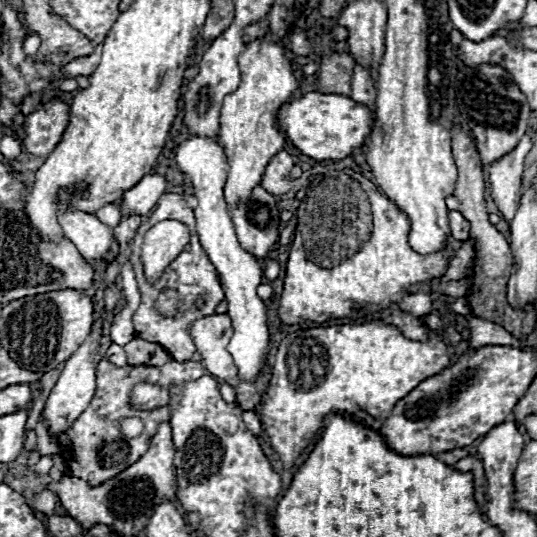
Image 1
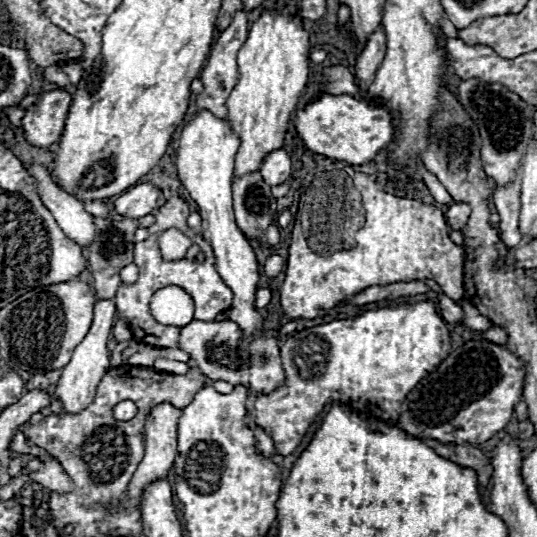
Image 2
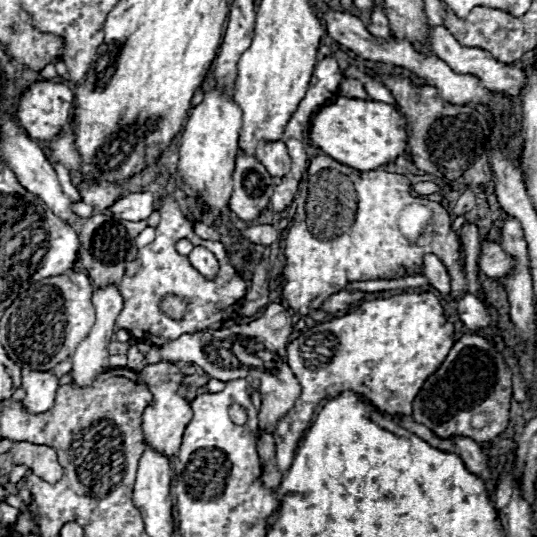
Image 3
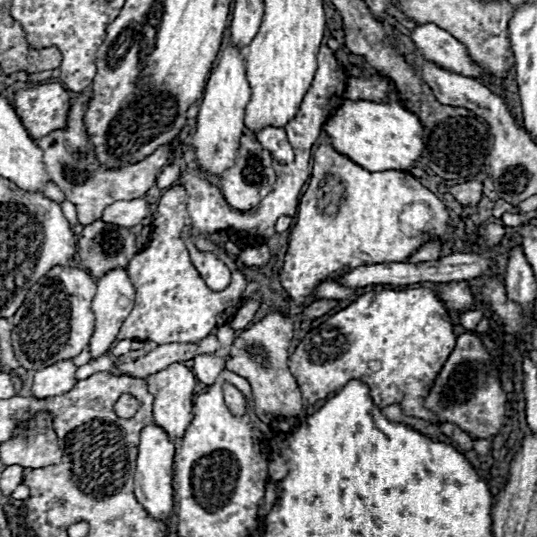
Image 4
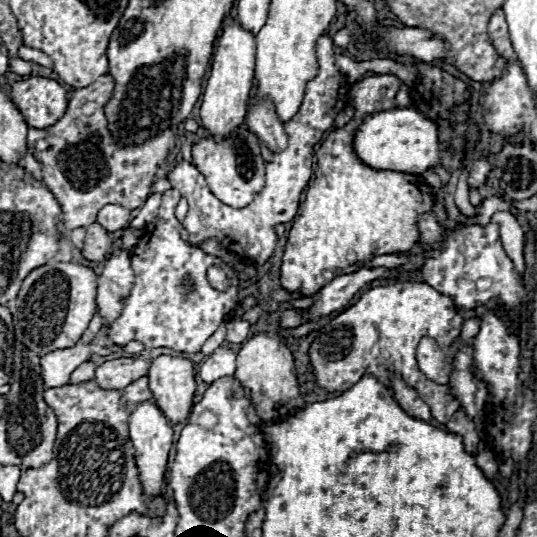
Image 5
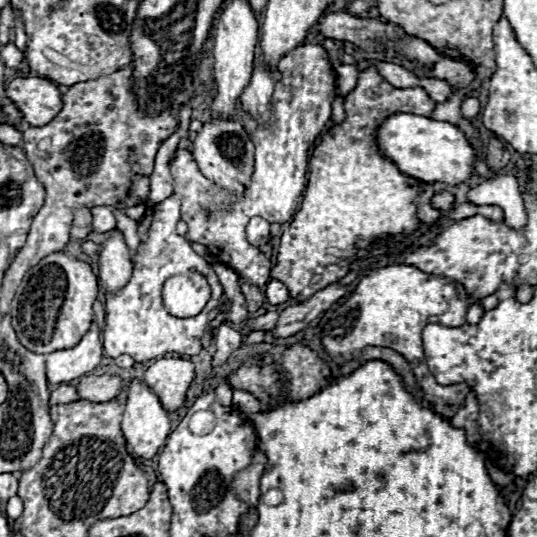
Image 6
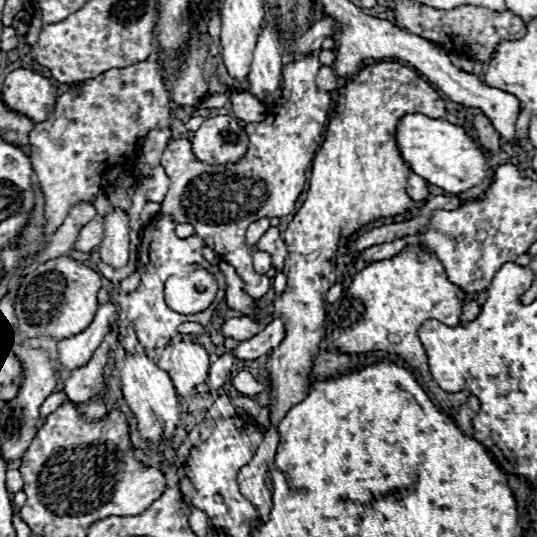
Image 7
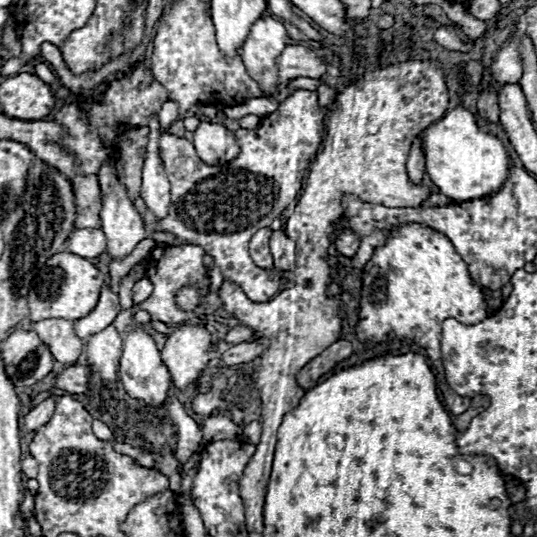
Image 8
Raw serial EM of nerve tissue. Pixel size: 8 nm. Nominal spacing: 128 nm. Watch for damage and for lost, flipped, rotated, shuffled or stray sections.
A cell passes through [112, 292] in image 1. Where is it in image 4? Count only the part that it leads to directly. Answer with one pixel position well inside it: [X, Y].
[103, 246]

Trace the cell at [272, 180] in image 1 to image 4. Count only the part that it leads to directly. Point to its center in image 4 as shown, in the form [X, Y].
[275, 139]

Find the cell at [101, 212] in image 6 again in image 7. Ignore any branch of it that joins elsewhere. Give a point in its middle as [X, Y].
[90, 238]

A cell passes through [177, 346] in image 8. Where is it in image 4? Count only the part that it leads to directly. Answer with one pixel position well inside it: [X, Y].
[173, 388]

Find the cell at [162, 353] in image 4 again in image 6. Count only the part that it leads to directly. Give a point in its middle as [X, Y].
[94, 388]

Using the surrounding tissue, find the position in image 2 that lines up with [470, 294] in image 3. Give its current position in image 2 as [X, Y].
[470, 294]

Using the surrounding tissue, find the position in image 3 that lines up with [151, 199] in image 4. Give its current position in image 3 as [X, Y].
[148, 199]

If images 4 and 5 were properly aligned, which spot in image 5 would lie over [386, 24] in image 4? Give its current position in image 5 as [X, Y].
[388, 25]

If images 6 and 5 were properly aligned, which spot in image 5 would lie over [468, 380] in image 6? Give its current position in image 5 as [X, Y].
[467, 384]

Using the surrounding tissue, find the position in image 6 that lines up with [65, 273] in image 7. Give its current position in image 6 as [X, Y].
[64, 269]

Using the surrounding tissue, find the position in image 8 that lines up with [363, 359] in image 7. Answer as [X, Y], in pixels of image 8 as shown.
[377, 360]

